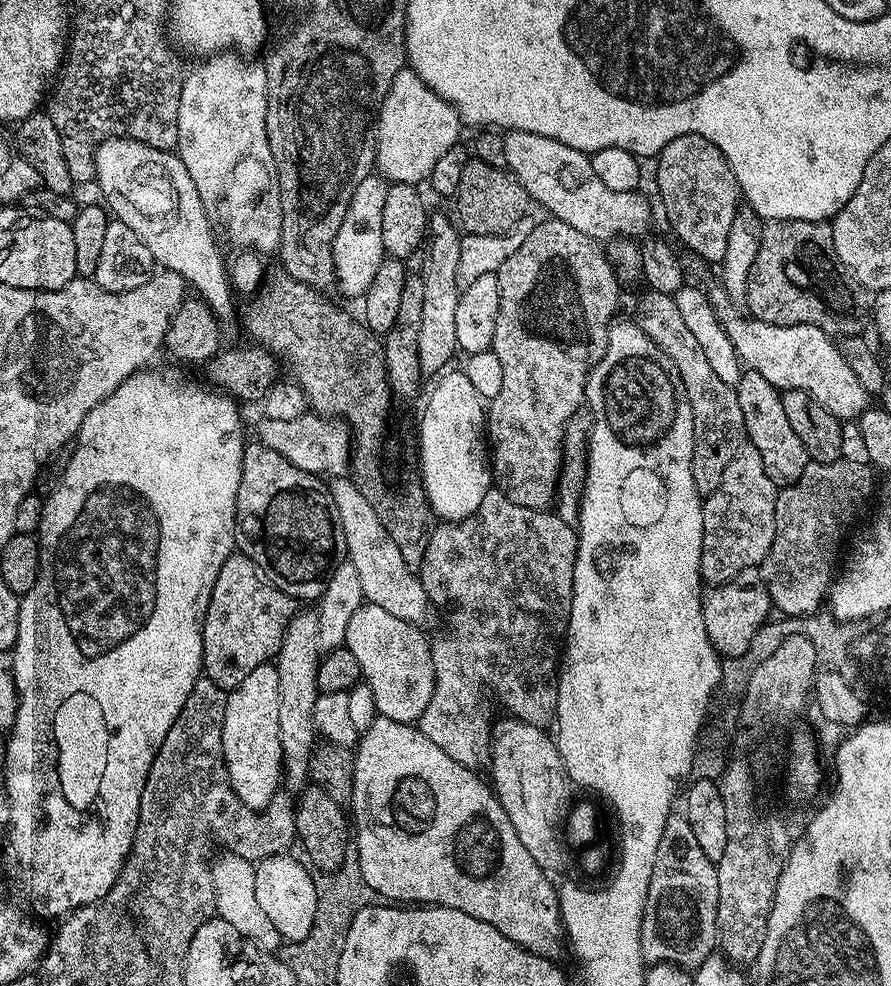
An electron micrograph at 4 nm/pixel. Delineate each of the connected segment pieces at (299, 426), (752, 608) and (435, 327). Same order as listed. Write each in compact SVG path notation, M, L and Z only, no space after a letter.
M311 410L290 422L261 419L259 443L282 454L286 462L298 466L298 470L311 472L321 478L347 477L352 463L352 433L345 421L325 418Z
M759 567L742 570L732 580L712 586L702 596L702 622L706 622L706 634L721 657L744 656L752 648L760 627L773 611L772 599L766 590L766 582L760 577Z
M433 211L428 218L428 237L423 265L423 311L418 332L418 356L421 373L441 373L458 352L454 314L462 289L458 286L458 250L462 232L448 216Z

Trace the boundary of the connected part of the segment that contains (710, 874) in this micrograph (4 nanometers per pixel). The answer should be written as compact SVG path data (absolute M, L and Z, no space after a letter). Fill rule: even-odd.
M687 815L668 816L658 842L658 858L654 858L654 874L650 874L642 918L640 945L645 965L676 964L679 968L695 970L717 951L717 926L716 865L702 854Z

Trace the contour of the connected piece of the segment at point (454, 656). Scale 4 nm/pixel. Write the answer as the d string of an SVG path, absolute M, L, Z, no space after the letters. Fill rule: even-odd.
M499 490L488 492L482 498L482 506L470 518L440 522L433 527L418 575L431 607L444 608L448 637L432 644L436 685L418 727L434 746L446 750L454 762L473 770L489 763L493 721L488 720L488 704L484 701L487 688L496 692L497 702L509 717L542 729L555 721L558 665L574 594L577 535L577 529L562 522L555 511L518 506Z

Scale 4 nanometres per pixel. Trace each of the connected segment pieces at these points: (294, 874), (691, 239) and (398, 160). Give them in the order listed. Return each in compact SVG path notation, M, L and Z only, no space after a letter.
M291 854L268 856L256 864L254 891L266 918L274 922L274 930L278 930L281 941L304 940L310 934L317 905L312 875L313 873Z
M686 134L665 146L654 164L656 188L673 234L706 263L723 265L728 259L728 235L738 211L736 203L741 203L742 197L722 152L706 138Z
M404 67L394 78L386 98L380 103L380 116L376 120L375 171L393 184L423 185L431 177L434 166L446 150L461 143L462 121L450 106L418 74Z

